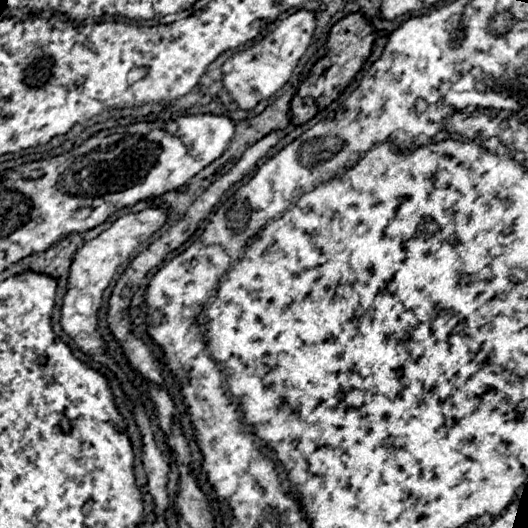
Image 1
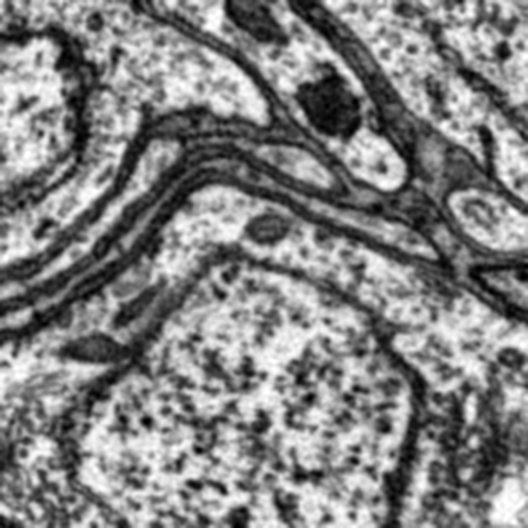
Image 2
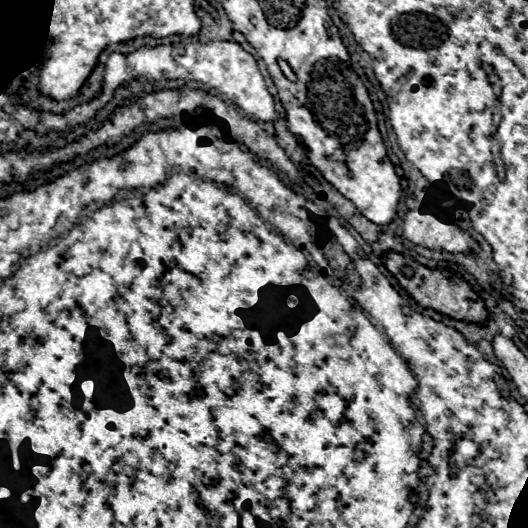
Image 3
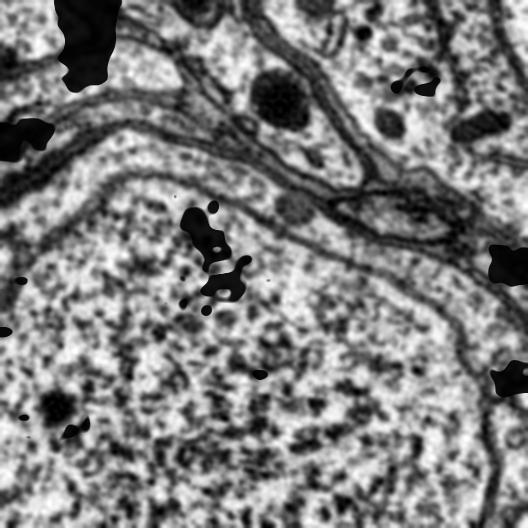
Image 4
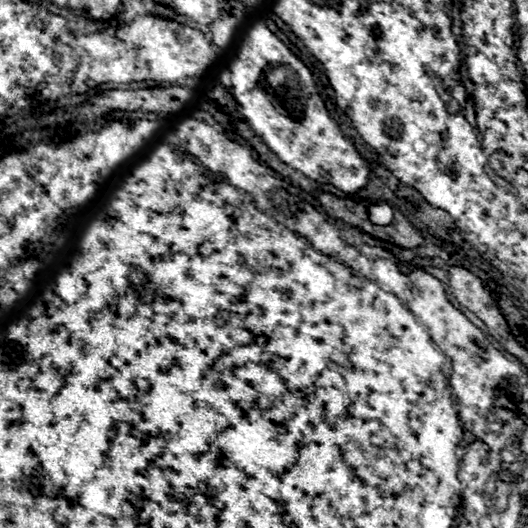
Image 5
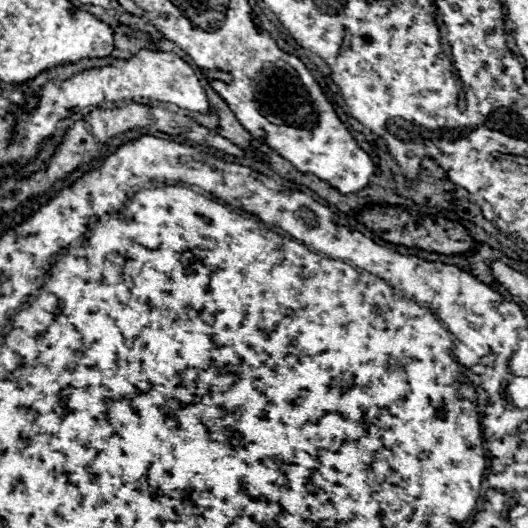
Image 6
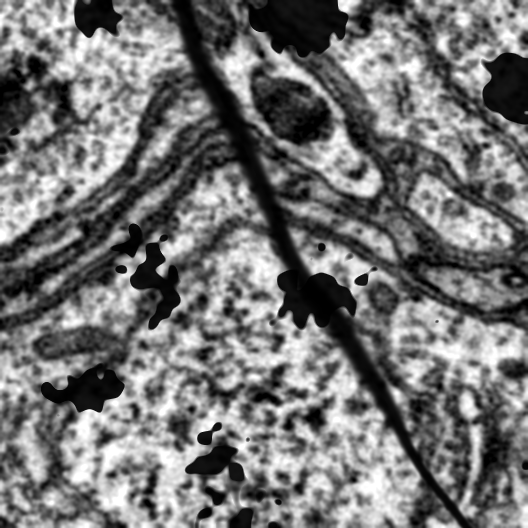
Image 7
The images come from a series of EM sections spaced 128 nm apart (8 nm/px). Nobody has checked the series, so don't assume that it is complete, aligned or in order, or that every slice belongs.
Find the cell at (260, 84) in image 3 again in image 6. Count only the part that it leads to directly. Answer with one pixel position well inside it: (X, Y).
(166, 77)

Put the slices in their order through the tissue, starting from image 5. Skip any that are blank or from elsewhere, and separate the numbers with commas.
5, 4, 6, 3, 1, 7, 2

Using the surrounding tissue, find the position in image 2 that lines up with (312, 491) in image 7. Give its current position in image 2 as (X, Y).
(293, 501)

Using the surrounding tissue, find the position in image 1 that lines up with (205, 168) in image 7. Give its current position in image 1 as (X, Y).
(158, 317)

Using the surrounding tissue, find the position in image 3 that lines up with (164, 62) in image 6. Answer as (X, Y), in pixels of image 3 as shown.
(222, 43)

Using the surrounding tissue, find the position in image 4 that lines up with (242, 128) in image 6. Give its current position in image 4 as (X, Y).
(242, 128)

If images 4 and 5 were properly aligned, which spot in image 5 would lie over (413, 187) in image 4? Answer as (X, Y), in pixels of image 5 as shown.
(413, 202)

